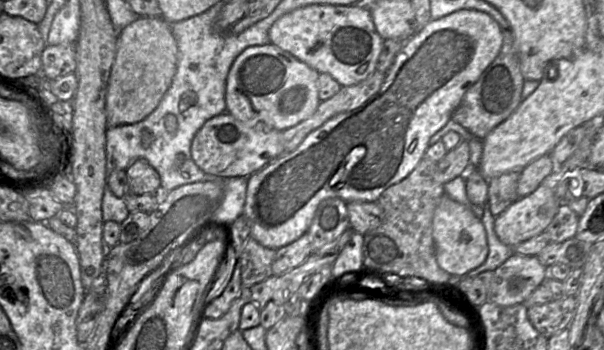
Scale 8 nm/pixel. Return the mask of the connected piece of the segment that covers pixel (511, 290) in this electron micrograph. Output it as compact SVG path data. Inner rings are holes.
M513 253L494 270L488 300L501 306L524 303L548 275L537 256Z

